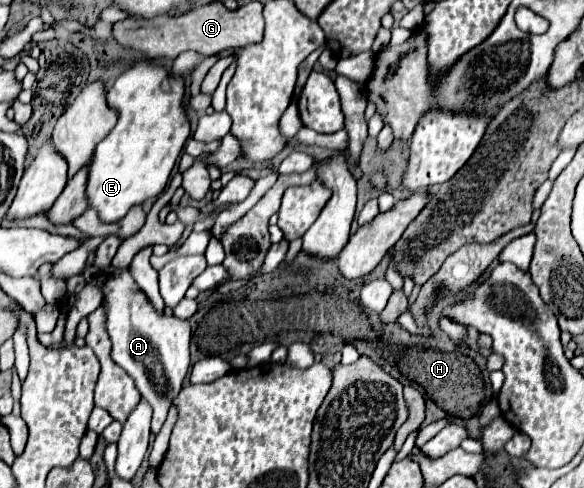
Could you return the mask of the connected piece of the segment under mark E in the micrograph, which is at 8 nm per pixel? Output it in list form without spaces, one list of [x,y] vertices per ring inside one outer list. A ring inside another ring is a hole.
[[[152,60],[130,66],[108,90],[108,104],[120,112],[118,124],[96,146],[86,196],[104,222],[118,222],[126,212],[164,192],[180,152],[190,136],[190,120],[184,106],[186,84]]]

